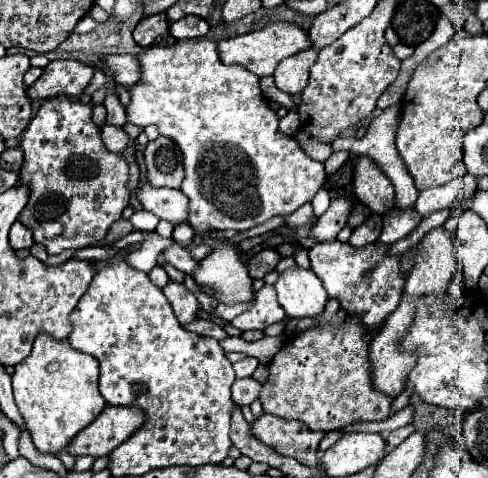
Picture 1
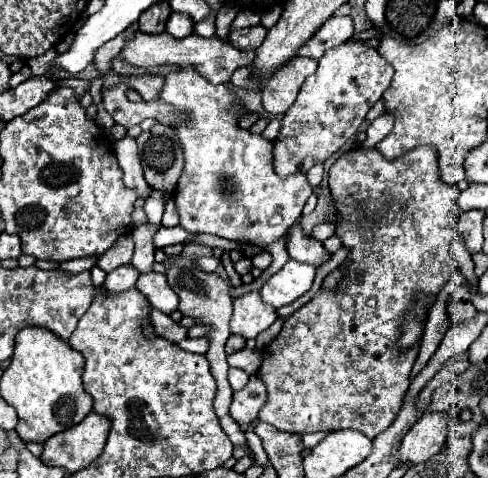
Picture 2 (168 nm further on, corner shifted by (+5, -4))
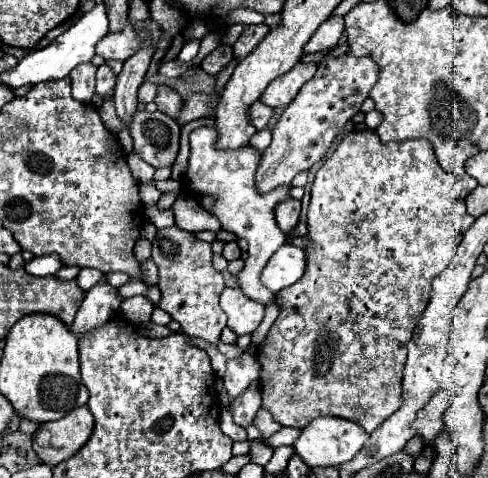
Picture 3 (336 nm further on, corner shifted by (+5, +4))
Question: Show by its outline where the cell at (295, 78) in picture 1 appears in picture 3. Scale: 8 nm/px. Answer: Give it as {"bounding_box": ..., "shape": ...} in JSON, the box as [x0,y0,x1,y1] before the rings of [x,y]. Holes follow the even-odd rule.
{"bounding_box":[261,62,317,108],"shape":[[[297,62],[289,72],[281,74],[279,78],[275,78],[267,88],[265,92],[261,94],[261,102],[271,106],[271,108],[283,108],[287,106],[295,96],[297,92],[301,90],[301,86],[313,78],[317,70],[317,64],[303,64],[303,62]]]}

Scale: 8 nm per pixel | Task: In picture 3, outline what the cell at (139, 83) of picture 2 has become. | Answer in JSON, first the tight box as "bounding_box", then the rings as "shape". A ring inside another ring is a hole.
{"bounding_box":[155,84,181,120],"shape":[[[157,84],[155,104],[159,112],[165,112],[177,120],[177,108],[181,106],[181,96],[173,88],[169,88],[167,84]]]}

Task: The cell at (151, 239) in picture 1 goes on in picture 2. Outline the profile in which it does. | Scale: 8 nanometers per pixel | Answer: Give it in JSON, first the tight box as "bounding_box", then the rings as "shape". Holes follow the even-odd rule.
{"bounding_box":[103,264,139,294],"shape":[[[127,264],[127,266],[119,266],[115,268],[113,272],[107,274],[105,282],[103,282],[103,290],[109,292],[109,294],[117,294],[117,292],[125,292],[127,288],[133,288],[135,286],[135,280],[139,278],[139,272]]]}

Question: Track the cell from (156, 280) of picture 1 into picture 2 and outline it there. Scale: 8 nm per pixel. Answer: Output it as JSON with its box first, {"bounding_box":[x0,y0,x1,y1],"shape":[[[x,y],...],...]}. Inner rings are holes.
{"bounding_box":[131,222,159,272],"shape":[[[145,222],[139,228],[133,230],[133,242],[135,242],[135,252],[133,252],[133,260],[131,264],[139,270],[139,272],[151,272],[153,266],[153,234],[159,230],[159,226]]]}

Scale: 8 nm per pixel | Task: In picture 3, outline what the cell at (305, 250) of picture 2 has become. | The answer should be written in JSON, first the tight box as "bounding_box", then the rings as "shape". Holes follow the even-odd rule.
{"bounding_box":[277,198,301,236],"shape":[[[289,198],[285,204],[279,204],[277,206],[277,224],[279,228],[289,236],[293,232],[293,228],[299,224],[299,208],[301,208],[301,202],[299,200],[293,200]]]}

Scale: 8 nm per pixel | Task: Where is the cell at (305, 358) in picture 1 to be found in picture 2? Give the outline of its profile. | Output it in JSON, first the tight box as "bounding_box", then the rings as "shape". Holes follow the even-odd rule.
{"bounding_box":[257,146,459,438],"shape":[[[417,146],[413,150],[409,150],[407,154],[399,156],[397,160],[387,160],[383,158],[377,148],[359,148],[359,150],[351,150],[343,156],[339,156],[335,160],[335,164],[329,168],[329,192],[331,192],[331,208],[333,208],[333,216],[329,218],[329,222],[335,224],[335,236],[341,240],[343,248],[349,250],[349,256],[343,262],[343,270],[345,276],[335,284],[335,288],[325,290],[321,288],[311,302],[307,302],[305,306],[301,306],[297,312],[293,312],[285,322],[281,332],[277,334],[277,338],[263,350],[263,364],[257,372],[257,376],[263,380],[265,388],[267,388],[267,402],[259,412],[259,420],[267,422],[271,426],[275,426],[277,430],[283,432],[291,432],[291,434],[307,434],[307,432],[331,432],[331,430],[341,430],[341,428],[351,428],[351,430],[359,430],[363,432],[367,438],[375,438],[379,432],[383,432],[385,428],[391,426],[391,422],[395,420],[401,404],[403,404],[403,396],[411,384],[409,372],[413,368],[413,362],[417,358],[417,350],[419,344],[411,346],[411,348],[399,348],[399,338],[403,334],[403,324],[407,320],[407,314],[413,312],[413,318],[423,322],[425,320],[425,312],[431,308],[429,300],[425,300],[425,306],[419,306],[415,300],[415,294],[421,292],[425,298],[435,298],[439,294],[439,290],[445,286],[449,274],[455,268],[455,258],[451,254],[451,242],[457,236],[457,220],[459,220],[459,206],[457,206],[457,196],[459,190],[457,186],[445,184],[439,176],[439,164],[437,164],[437,152],[431,146]]]}

